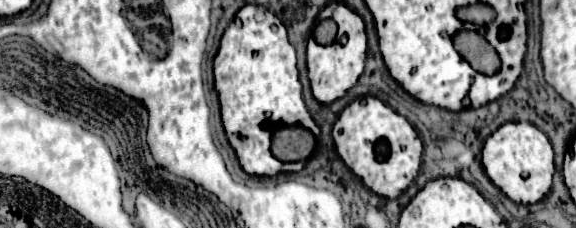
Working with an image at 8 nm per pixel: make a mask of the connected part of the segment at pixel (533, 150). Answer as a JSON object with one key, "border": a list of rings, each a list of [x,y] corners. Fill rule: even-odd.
{"border":[[[505,123],[483,145],[483,167],[487,177],[515,203],[531,205],[541,201],[555,173],[553,147],[549,137],[531,123]]]}

